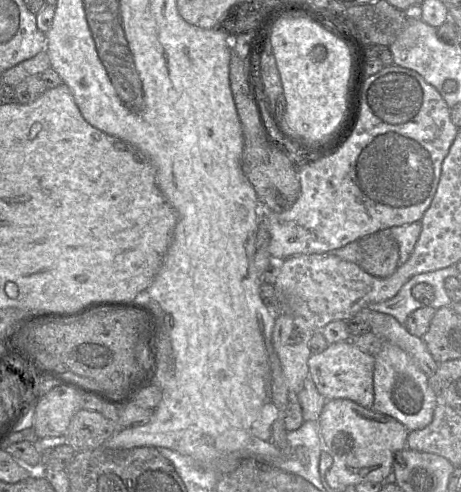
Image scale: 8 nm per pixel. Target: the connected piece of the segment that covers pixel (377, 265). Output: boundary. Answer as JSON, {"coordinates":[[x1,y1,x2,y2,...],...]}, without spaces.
{"coordinates":[[377,231,358,241,361,248,358,265,365,272,385,278,396,271,399,266,399,246,388,232]]}

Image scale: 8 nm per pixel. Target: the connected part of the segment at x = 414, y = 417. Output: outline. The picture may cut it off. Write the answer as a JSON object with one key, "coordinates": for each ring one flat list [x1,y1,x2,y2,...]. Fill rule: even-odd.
{"coordinates":[[388,341,375,355,373,389,373,411,396,419,408,431,421,430,431,423,438,403,428,377,405,351]]}

